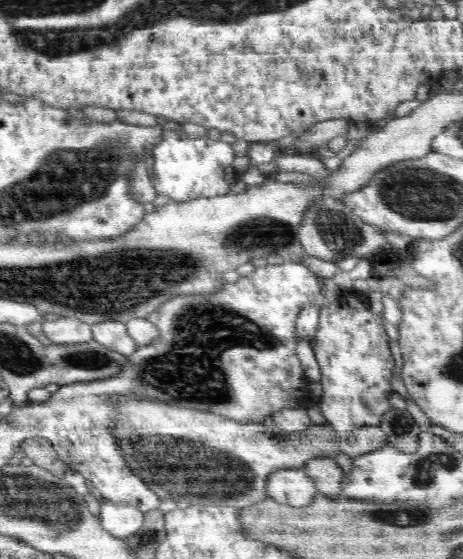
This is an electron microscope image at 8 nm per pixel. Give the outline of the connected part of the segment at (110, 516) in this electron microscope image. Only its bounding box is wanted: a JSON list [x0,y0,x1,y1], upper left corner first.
[98,499,144,539]

